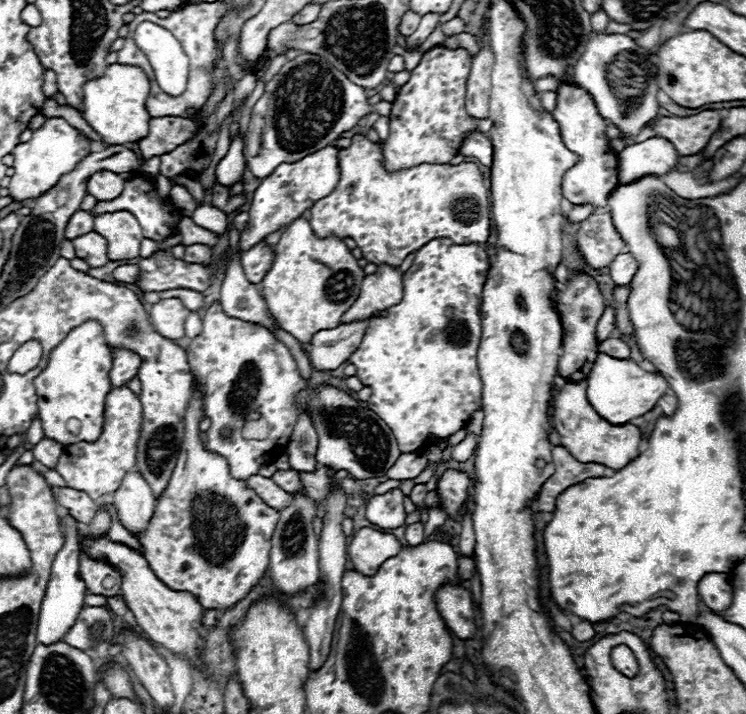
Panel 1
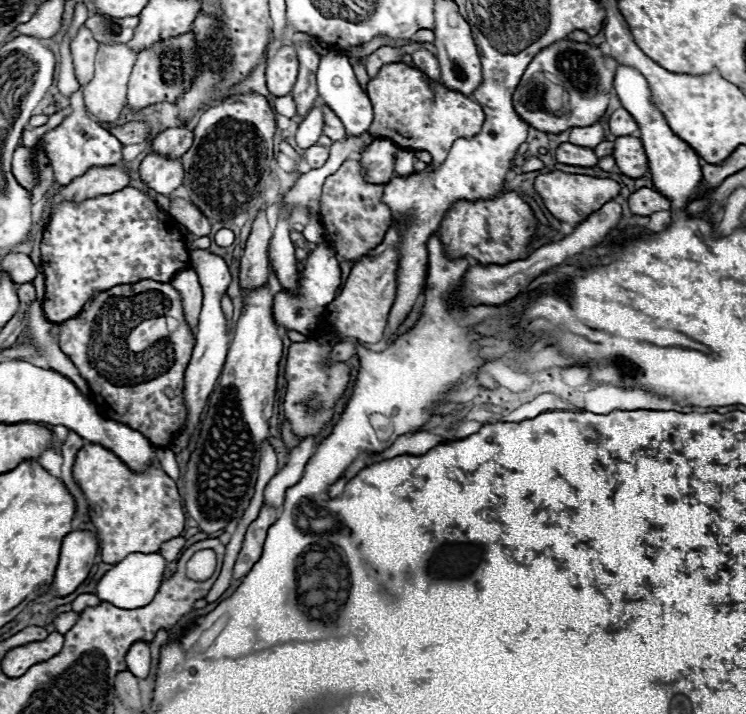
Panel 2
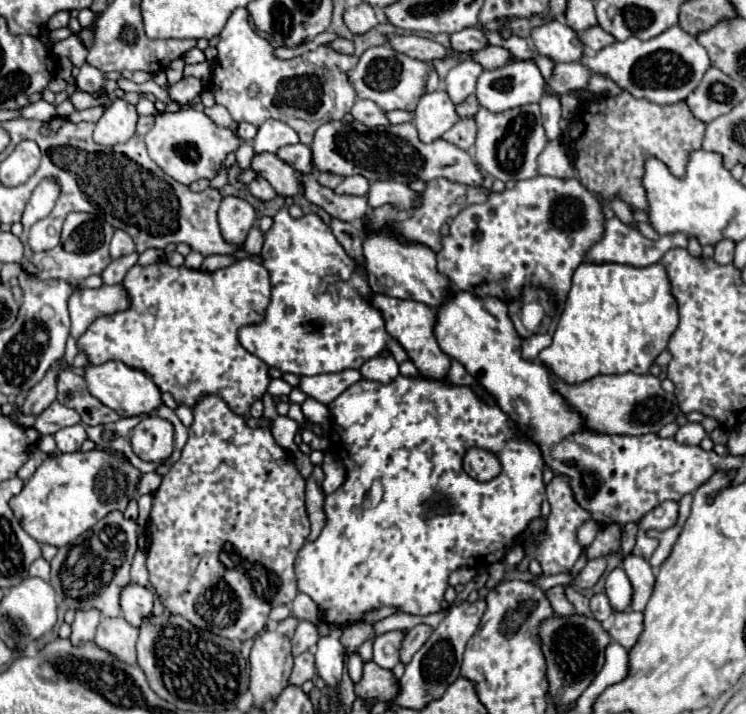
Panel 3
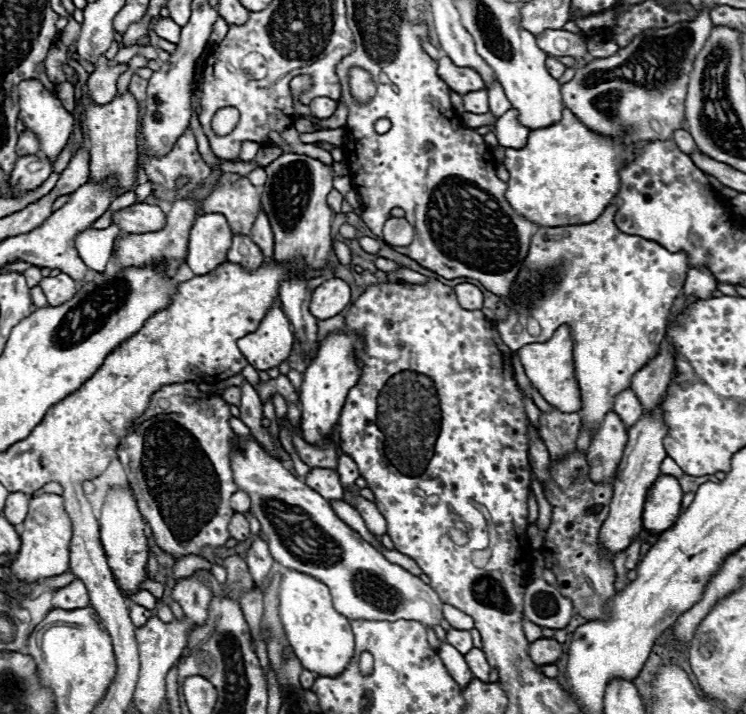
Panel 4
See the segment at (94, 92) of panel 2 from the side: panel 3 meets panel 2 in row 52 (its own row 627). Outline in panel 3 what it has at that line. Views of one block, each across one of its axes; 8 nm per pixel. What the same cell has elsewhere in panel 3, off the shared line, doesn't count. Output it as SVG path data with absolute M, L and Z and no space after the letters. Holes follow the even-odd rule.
M124 616L118 618L102 618L96 630L94 642L112 652L112 656L120 660L128 660L128 664L136 662L136 638L138 638L138 628L130 626Z

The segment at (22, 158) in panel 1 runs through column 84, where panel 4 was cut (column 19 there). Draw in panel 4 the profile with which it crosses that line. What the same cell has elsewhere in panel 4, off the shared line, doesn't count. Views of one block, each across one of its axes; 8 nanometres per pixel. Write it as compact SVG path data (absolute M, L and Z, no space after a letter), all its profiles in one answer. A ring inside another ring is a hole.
M24 130L24 132L20 134L20 140L18 140L18 146L16 146L16 152L18 152L18 156L40 154L40 142L38 142L38 136L36 136L34 132Z

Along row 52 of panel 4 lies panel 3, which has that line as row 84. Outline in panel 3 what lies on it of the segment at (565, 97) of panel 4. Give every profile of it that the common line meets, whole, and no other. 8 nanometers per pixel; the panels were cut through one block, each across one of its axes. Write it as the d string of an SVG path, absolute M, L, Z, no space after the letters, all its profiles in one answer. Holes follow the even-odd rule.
M672 26L650 40L640 40L636 36L630 36L624 42L616 40L592 56L584 54L580 64L586 66L590 74L610 78L634 98L646 98L654 104L666 106L686 100L686 96L696 88L696 84L700 84L704 72L710 68L710 58L694 36L684 32L680 26Z

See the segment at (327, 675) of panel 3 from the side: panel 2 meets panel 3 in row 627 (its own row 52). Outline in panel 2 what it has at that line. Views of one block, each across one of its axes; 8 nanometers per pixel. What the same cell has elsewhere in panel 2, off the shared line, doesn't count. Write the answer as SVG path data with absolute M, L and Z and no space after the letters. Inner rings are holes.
M328 52L328 54L320 56L320 66L318 66L316 78L318 78L318 92L320 92L322 100L344 122L348 136L364 134L372 124L372 104L370 104L366 92L358 86L354 70L348 62L348 56L340 54L340 52Z

